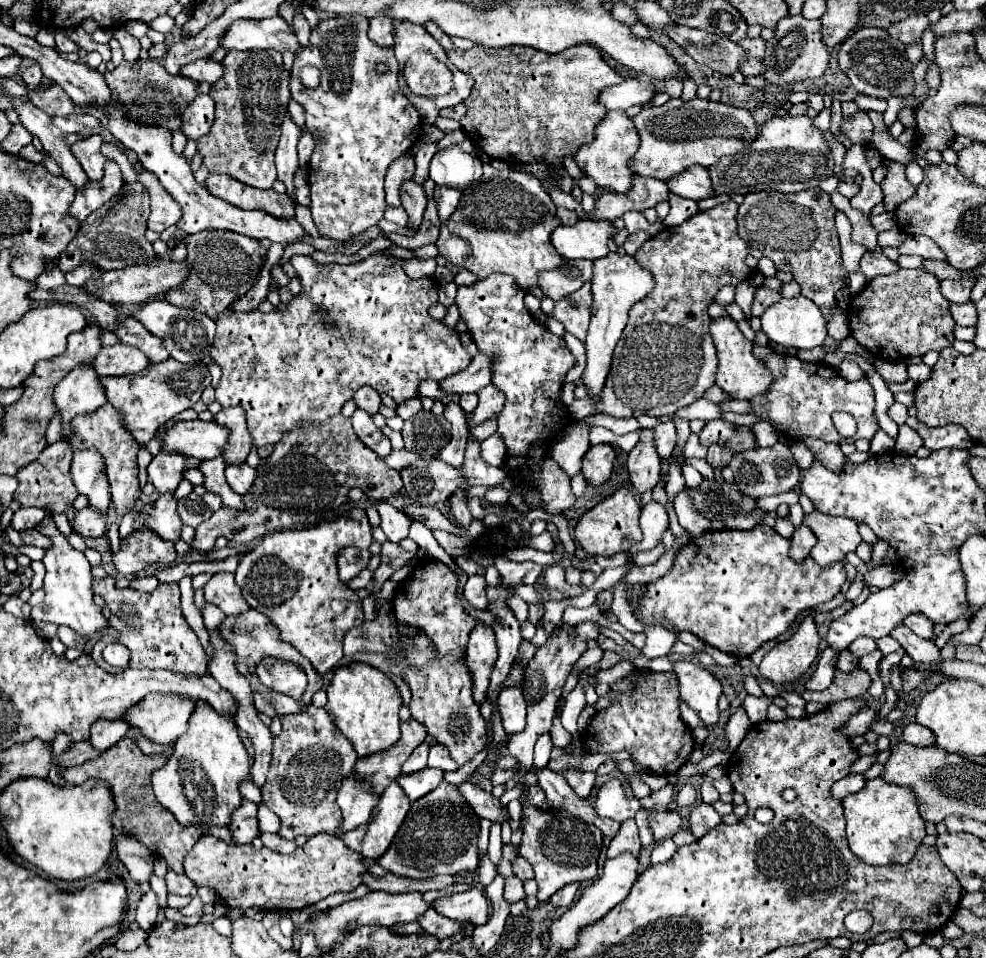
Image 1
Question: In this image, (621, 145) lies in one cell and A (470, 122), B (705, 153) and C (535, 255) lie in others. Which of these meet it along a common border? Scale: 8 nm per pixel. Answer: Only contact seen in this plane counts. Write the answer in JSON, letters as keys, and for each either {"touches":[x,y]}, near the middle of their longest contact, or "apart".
{"A":{"touches":[593,133]},"B":{"touches":[638,146]},"C":"apart"}

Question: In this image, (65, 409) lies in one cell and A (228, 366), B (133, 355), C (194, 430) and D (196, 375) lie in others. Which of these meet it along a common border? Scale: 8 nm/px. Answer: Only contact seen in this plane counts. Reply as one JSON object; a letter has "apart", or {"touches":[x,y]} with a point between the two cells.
{"A":"apart","B":{"touches":[95,371]},"C":"apart","D":{"touches":[103,389]}}

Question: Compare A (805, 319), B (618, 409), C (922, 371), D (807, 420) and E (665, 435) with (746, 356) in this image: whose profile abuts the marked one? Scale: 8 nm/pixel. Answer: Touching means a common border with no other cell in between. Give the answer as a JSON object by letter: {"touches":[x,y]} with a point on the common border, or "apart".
{"A":"apart","B":{"touches":[715,350]},"C":"apart","D":{"touches":[772,382]},"E":"apart"}

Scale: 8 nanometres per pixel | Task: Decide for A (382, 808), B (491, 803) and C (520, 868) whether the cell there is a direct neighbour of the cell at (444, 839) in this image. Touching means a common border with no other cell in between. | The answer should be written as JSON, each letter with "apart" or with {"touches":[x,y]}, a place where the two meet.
{"A":{"touches":[396,832]},"B":{"touches":[467,802]},"C":"apart"}

